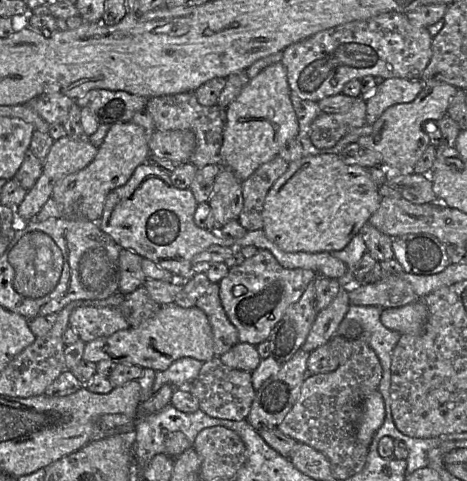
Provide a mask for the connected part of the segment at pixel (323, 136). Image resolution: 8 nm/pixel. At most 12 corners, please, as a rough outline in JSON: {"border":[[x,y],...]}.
{"border":[[362,97],[344,113],[322,112],[310,126],[318,149],[333,147],[366,124]]}

